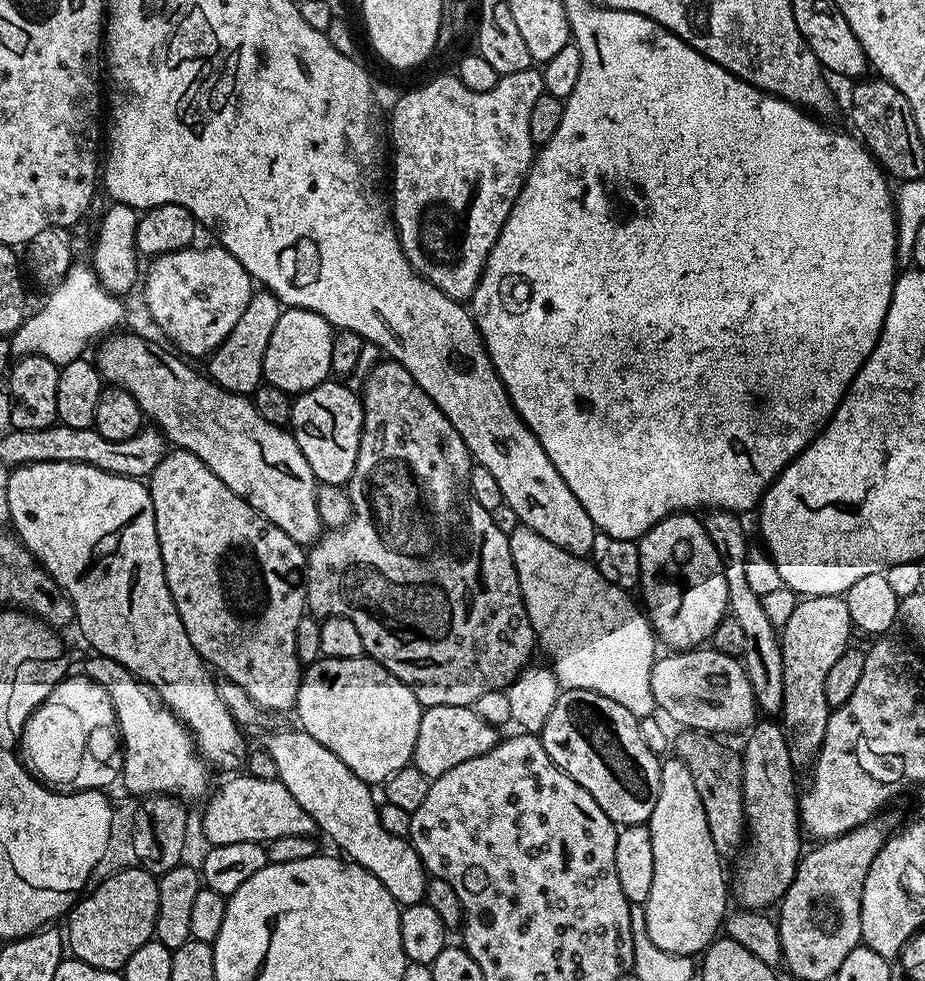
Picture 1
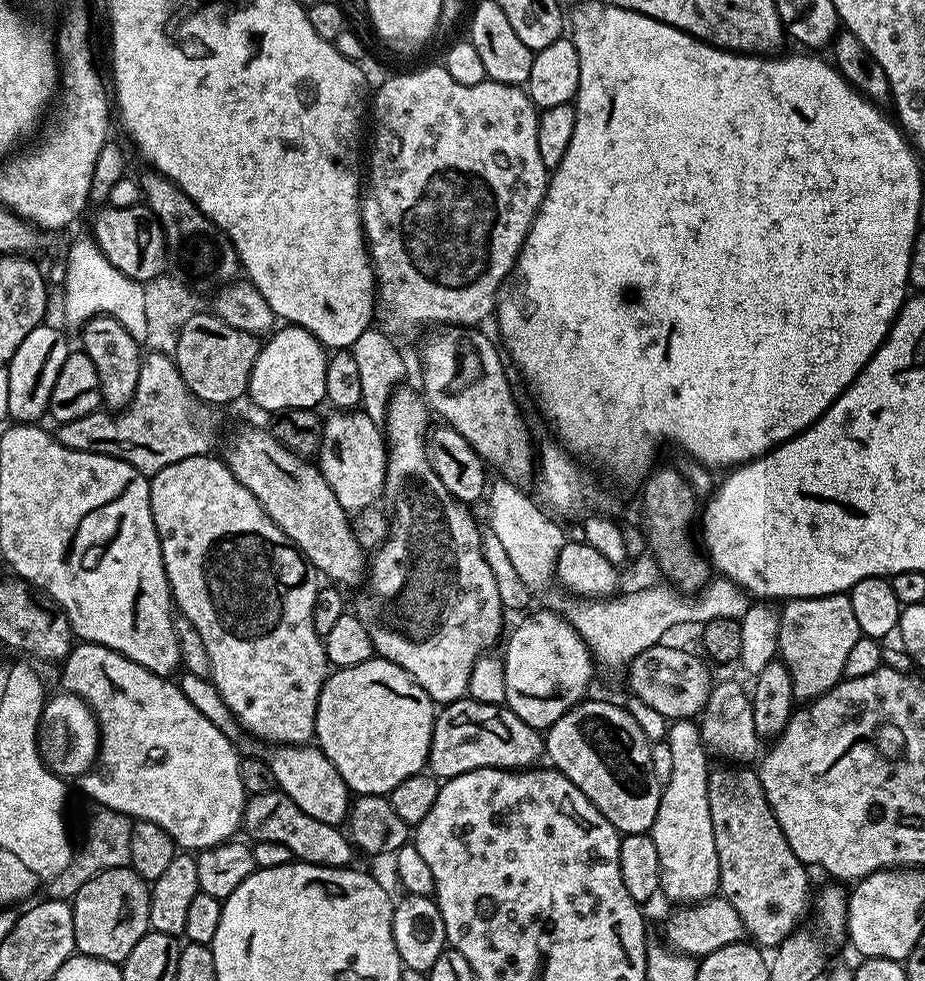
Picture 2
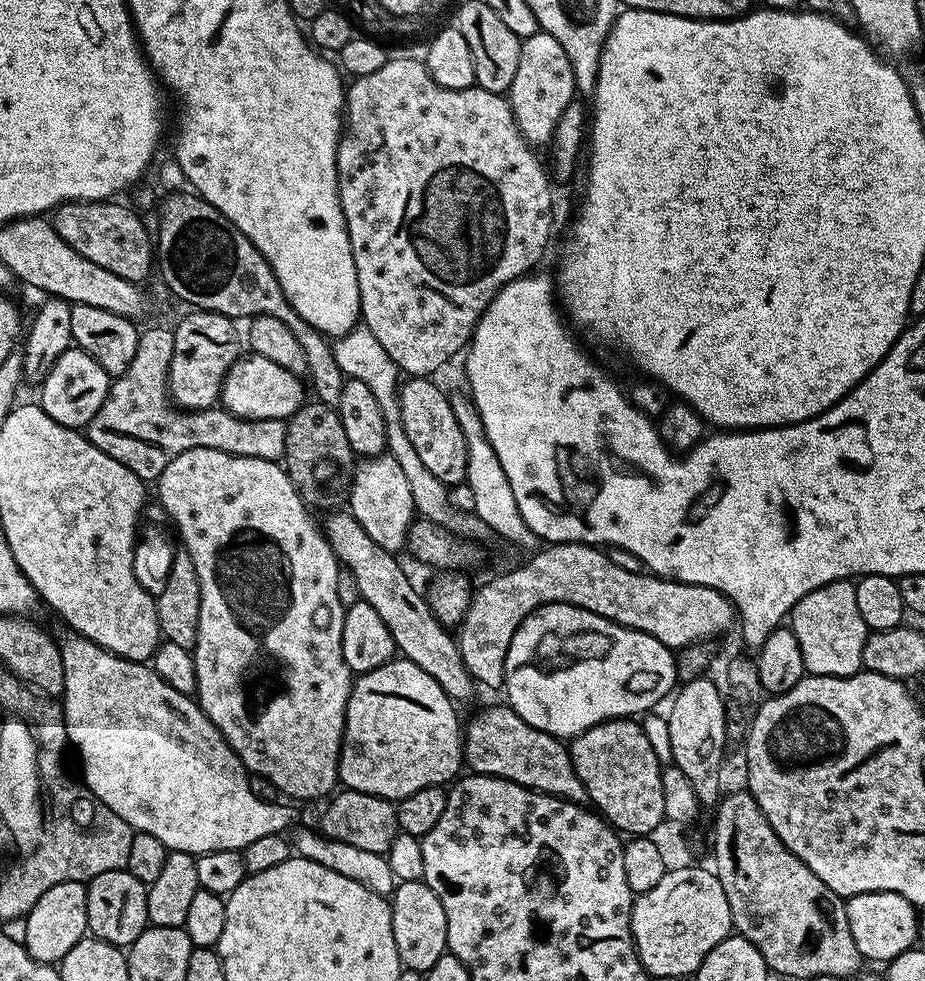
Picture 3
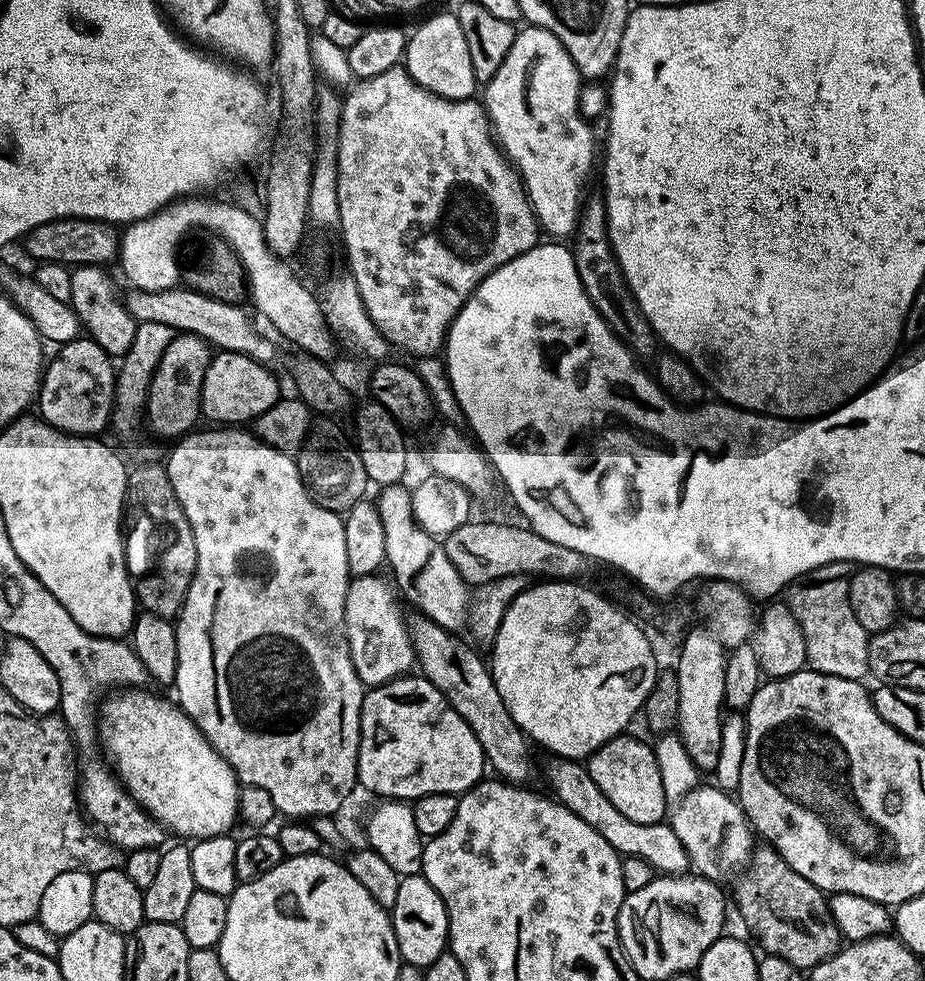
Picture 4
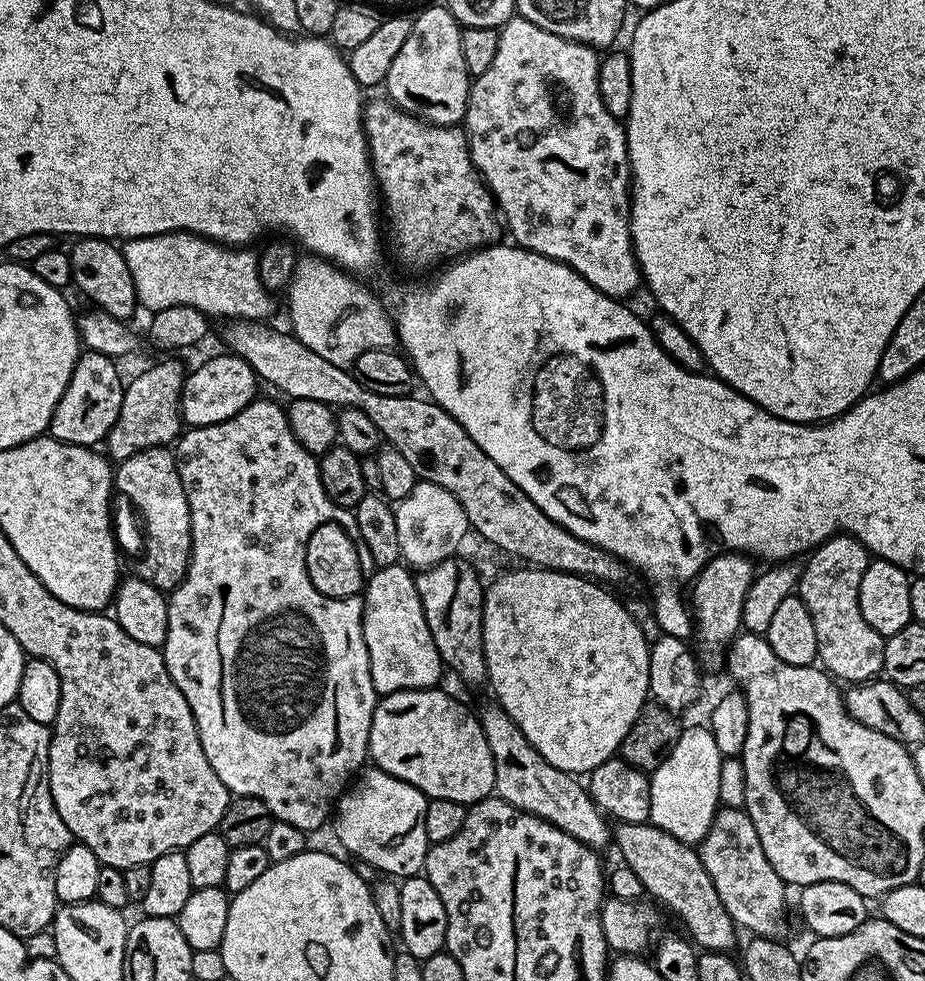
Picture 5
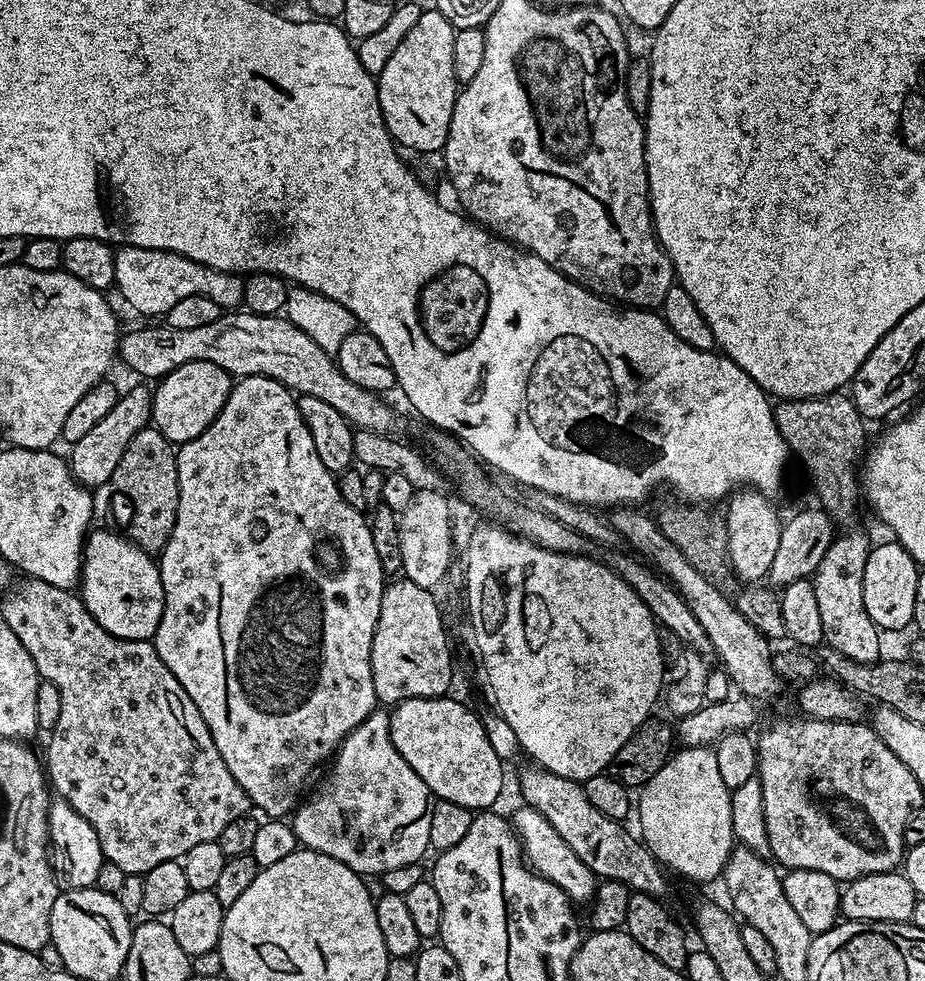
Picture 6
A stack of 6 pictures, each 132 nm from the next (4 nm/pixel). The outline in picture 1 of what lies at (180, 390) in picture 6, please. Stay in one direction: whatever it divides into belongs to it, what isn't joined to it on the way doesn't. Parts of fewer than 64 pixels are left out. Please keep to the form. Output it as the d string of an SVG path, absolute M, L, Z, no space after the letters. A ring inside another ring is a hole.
M285 307L266 346L263 383L277 387L287 394L299 394L317 388L320 383L329 379L332 371L330 346L333 335L332 324L326 322L322 314L314 314L314 310L305 308Z

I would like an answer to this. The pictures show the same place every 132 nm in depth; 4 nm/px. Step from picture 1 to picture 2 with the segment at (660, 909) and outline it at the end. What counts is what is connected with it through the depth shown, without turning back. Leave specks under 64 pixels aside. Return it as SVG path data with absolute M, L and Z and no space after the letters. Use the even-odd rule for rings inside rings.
M677 720L669 727L666 741L674 763L670 780L662 785L658 814L650 835L658 849L660 892L677 905L699 904L713 899L720 886L718 850L714 846L714 826L710 822L708 774L710 757L702 744L699 723Z

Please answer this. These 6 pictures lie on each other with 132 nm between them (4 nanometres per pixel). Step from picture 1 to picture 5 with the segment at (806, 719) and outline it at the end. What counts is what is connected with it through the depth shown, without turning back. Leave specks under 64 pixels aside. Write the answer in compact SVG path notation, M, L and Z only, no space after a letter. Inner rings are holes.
M837 534L829 538L829 540L823 540L820 547L815 549L807 557L808 565L803 565L800 573L800 583L798 585L798 595L804 601L807 610L810 612L810 617L813 618L814 629L817 635L817 657L819 663L822 665L823 671L831 674L837 681L843 682L868 682L873 678L879 677L884 670L884 641L885 637L878 634L878 630L874 630L874 626L870 626L870 622L866 622L866 618L862 618L862 606L860 605L860 587L862 586L862 574L866 574L868 565L870 563L870 553L867 548L864 547L862 542L858 542L855 536L847 534Z

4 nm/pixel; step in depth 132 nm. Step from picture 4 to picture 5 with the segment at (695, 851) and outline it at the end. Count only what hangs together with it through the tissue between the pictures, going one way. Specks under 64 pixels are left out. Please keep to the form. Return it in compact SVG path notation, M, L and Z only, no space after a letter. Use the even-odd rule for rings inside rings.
M721 807L707 832L707 838L701 841L698 846L700 857L706 872L710 874L714 888L718 891L718 898L721 899L726 912L741 929L750 930L753 935L766 937L768 939L785 939L788 924L784 921L786 916L786 891L787 885L780 879L777 871L766 858L765 850L758 839L758 832L754 822L750 821L748 813L744 809Z

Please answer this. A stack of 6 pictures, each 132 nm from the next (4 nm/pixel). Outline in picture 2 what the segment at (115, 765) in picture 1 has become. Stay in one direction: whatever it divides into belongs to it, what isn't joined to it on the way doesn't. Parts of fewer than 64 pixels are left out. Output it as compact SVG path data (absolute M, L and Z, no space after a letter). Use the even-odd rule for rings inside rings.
M58 692L54 698L47 699L38 736L42 741L42 754L49 769L61 778L78 778L95 763L99 752L99 728L91 708L76 693Z

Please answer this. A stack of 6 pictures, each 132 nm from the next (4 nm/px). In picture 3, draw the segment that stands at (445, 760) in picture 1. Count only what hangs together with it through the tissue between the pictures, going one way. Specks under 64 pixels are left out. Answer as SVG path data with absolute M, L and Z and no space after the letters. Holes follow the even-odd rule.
M511 706L503 707L484 708L477 716L466 720L462 728L465 765L478 776L497 776L532 788L536 792L546 792L549 796L558 797L559 800L569 800L571 804L587 805L589 803L588 791L586 786L582 786L582 778L578 778L574 770L569 745L559 736L551 736L528 725Z

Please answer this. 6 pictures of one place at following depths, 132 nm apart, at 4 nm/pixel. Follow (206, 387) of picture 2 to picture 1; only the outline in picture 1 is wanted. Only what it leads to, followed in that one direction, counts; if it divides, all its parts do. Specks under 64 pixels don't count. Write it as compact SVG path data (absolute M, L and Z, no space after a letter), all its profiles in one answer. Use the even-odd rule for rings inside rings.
M267 290L253 291L250 302L238 318L238 326L230 330L230 334L207 357L206 375L220 388L227 392L236 392L240 396L248 396L261 386L264 379L264 359L266 346L270 342L270 334L274 334L274 326L278 323L282 311L279 298Z

